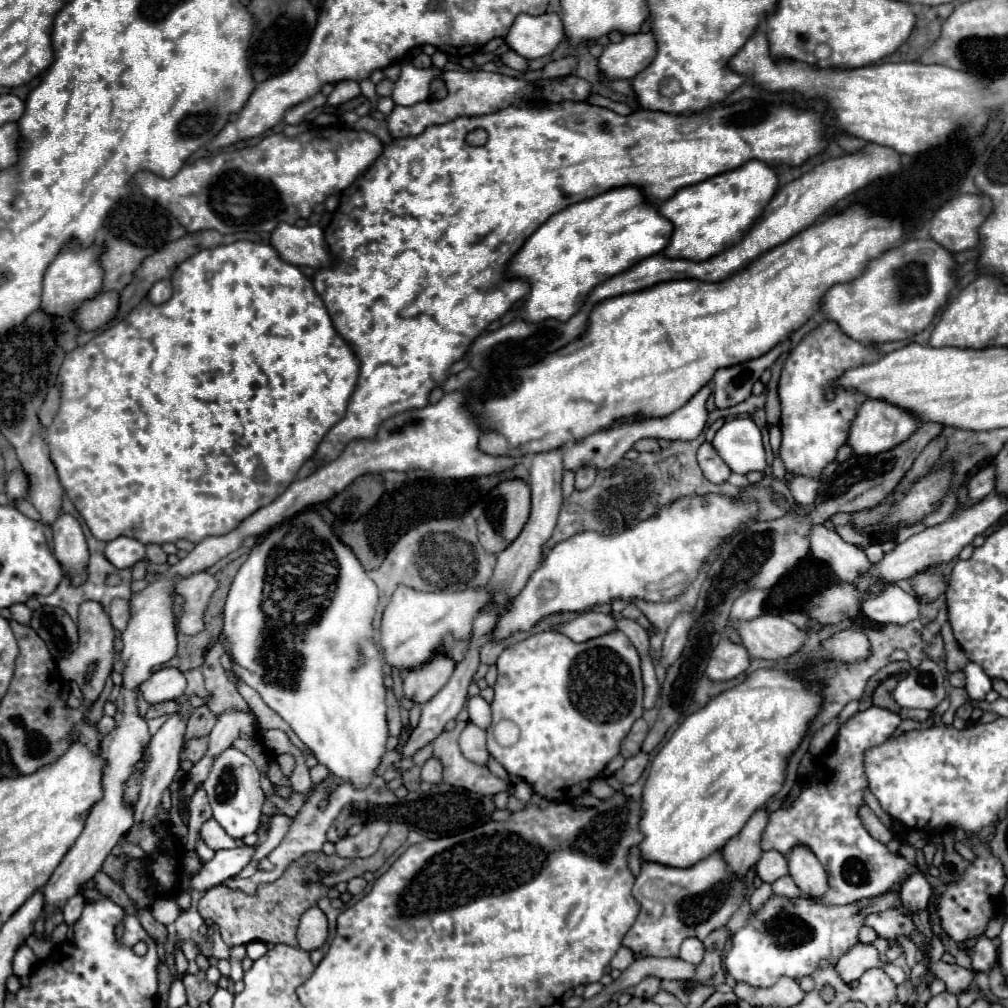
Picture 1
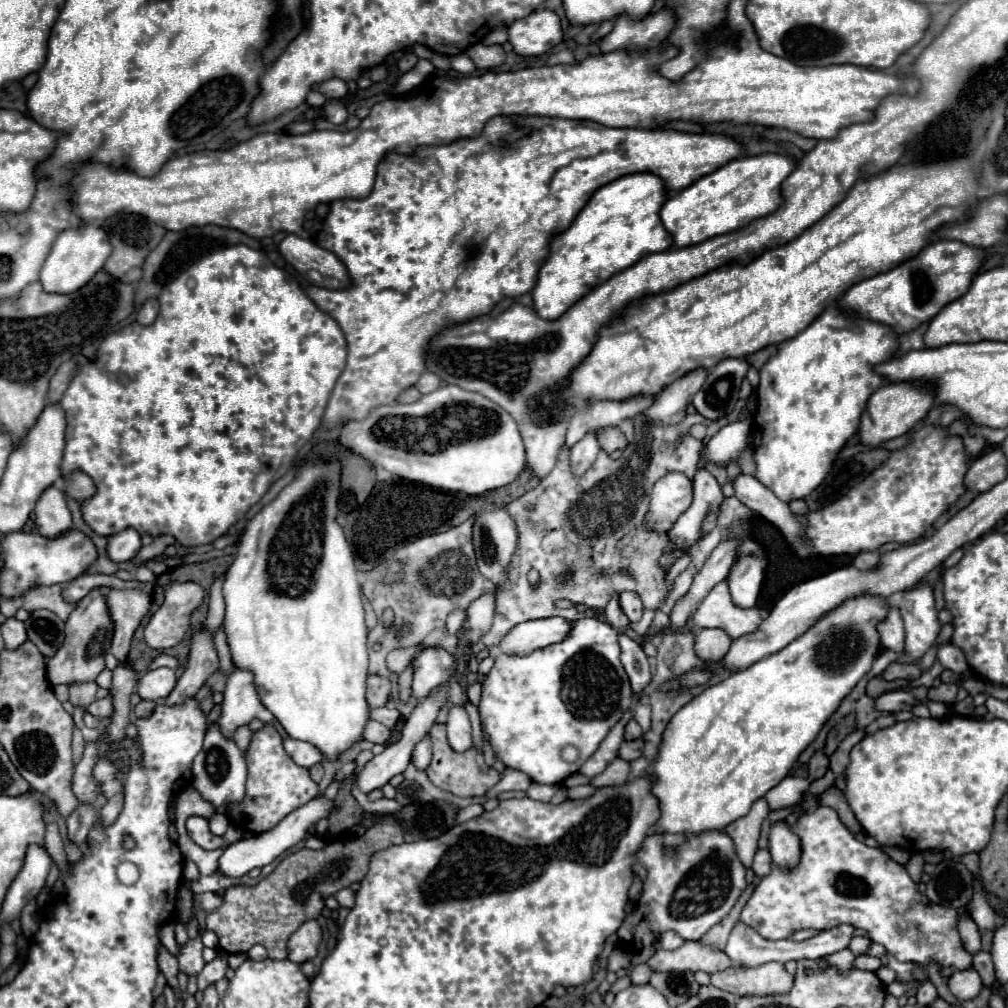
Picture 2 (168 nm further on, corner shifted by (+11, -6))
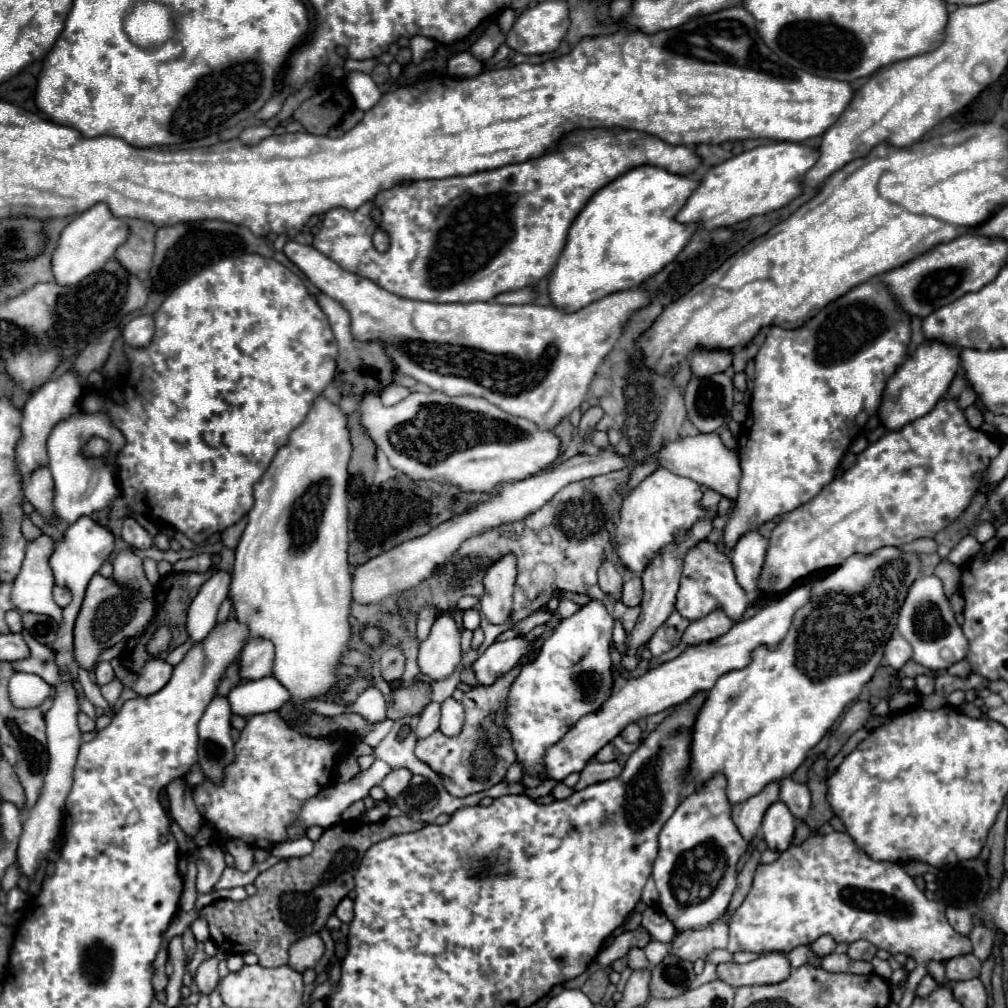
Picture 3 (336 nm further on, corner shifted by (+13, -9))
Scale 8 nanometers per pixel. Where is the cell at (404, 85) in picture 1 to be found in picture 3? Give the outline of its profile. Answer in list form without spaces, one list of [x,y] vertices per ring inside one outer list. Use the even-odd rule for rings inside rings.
[[[413,37],[411,39],[411,51],[413,51],[413,63],[421,63],[425,53],[431,51],[435,47],[435,41],[433,39],[427,39],[427,37]]]

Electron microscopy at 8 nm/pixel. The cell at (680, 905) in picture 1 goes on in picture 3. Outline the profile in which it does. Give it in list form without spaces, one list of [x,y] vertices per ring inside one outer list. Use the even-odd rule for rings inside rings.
[[[723,775],[713,777],[709,783],[705,783],[701,791],[695,791],[681,801],[681,805],[675,809],[675,813],[669,817],[669,821],[663,825],[659,833],[659,855],[653,863],[653,879],[659,891],[657,907],[675,925],[677,931],[705,929],[725,913],[735,891],[737,861],[745,853],[747,845],[749,843],[741,839],[741,833],[731,821],[731,805],[725,795]]]

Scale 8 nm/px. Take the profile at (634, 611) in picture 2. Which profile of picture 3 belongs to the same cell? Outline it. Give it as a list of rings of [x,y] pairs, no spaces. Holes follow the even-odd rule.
[[[629,577],[623,585],[623,603],[627,607],[637,607],[643,601],[643,587],[641,587],[641,577]]]

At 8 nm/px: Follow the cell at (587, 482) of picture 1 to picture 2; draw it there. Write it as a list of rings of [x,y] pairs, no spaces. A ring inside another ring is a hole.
[[[587,432],[573,448],[571,448],[571,470],[575,476],[581,476],[585,470],[591,468],[599,454],[599,442],[595,432]]]

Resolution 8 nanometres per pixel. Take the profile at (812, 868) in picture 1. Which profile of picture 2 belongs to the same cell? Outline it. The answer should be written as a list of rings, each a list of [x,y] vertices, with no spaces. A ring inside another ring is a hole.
[[[775,822],[769,832],[769,852],[777,866],[793,868],[799,864],[801,846],[795,832],[791,832],[787,822]]]

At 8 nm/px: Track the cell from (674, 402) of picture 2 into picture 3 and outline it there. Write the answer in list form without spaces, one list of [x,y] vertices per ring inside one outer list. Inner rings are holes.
[[[697,349],[689,357],[691,375],[703,379],[703,377],[709,377],[709,375],[721,373],[727,367],[731,367],[731,359],[733,359],[733,355],[729,351],[705,351],[705,349]]]

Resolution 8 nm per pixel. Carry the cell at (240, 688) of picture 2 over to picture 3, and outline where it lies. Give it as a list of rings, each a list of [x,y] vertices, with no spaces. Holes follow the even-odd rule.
[[[249,639],[239,657],[239,675],[243,681],[257,681],[269,675],[273,663],[273,645],[265,639]]]

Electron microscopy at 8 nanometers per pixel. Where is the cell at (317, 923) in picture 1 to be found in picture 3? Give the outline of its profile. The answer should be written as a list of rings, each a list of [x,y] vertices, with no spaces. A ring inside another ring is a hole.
[[[317,933],[301,937],[289,947],[289,967],[299,973],[303,973],[305,969],[313,969],[315,963],[321,959],[323,951],[325,945]]]

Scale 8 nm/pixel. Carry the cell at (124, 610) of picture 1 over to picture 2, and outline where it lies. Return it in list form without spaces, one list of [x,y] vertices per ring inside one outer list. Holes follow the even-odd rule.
[[[111,588],[111,592],[107,594],[107,604],[111,610],[111,618],[115,622],[111,654],[119,662],[123,662],[123,660],[127,660],[131,638],[133,638],[137,626],[149,612],[151,594],[137,590],[137,588],[127,588],[127,590]]]

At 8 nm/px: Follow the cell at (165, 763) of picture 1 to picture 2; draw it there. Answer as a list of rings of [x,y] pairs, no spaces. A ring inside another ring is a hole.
[[[205,626],[191,632],[191,652],[185,662],[183,676],[177,680],[177,686],[173,692],[165,698],[167,706],[181,704],[183,700],[197,694],[197,690],[205,684],[209,676],[213,676],[219,670],[219,656],[213,646],[211,632],[207,632]]]

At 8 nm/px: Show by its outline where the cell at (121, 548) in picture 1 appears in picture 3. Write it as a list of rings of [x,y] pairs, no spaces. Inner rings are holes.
[[[127,517],[127,519],[123,521],[121,539],[123,539],[131,549],[149,549],[149,547],[153,545],[151,535],[149,535],[133,517]]]

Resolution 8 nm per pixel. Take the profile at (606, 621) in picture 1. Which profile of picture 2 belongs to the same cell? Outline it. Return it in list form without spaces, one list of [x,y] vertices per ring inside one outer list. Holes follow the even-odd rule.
[[[545,618],[517,624],[511,632],[507,632],[503,644],[499,644],[499,652],[507,656],[527,656],[527,652],[561,642],[569,634],[569,628],[571,624],[565,618]]]

